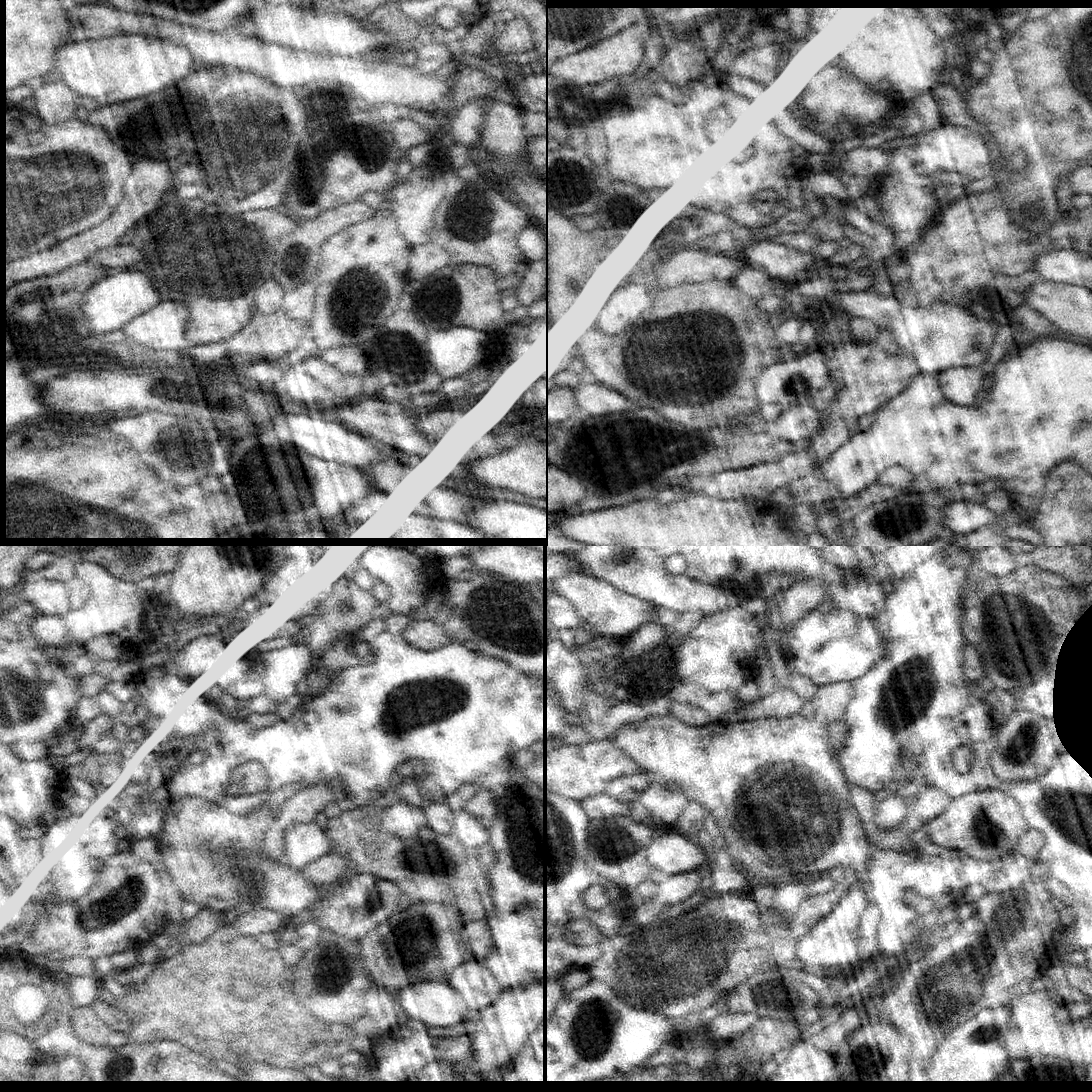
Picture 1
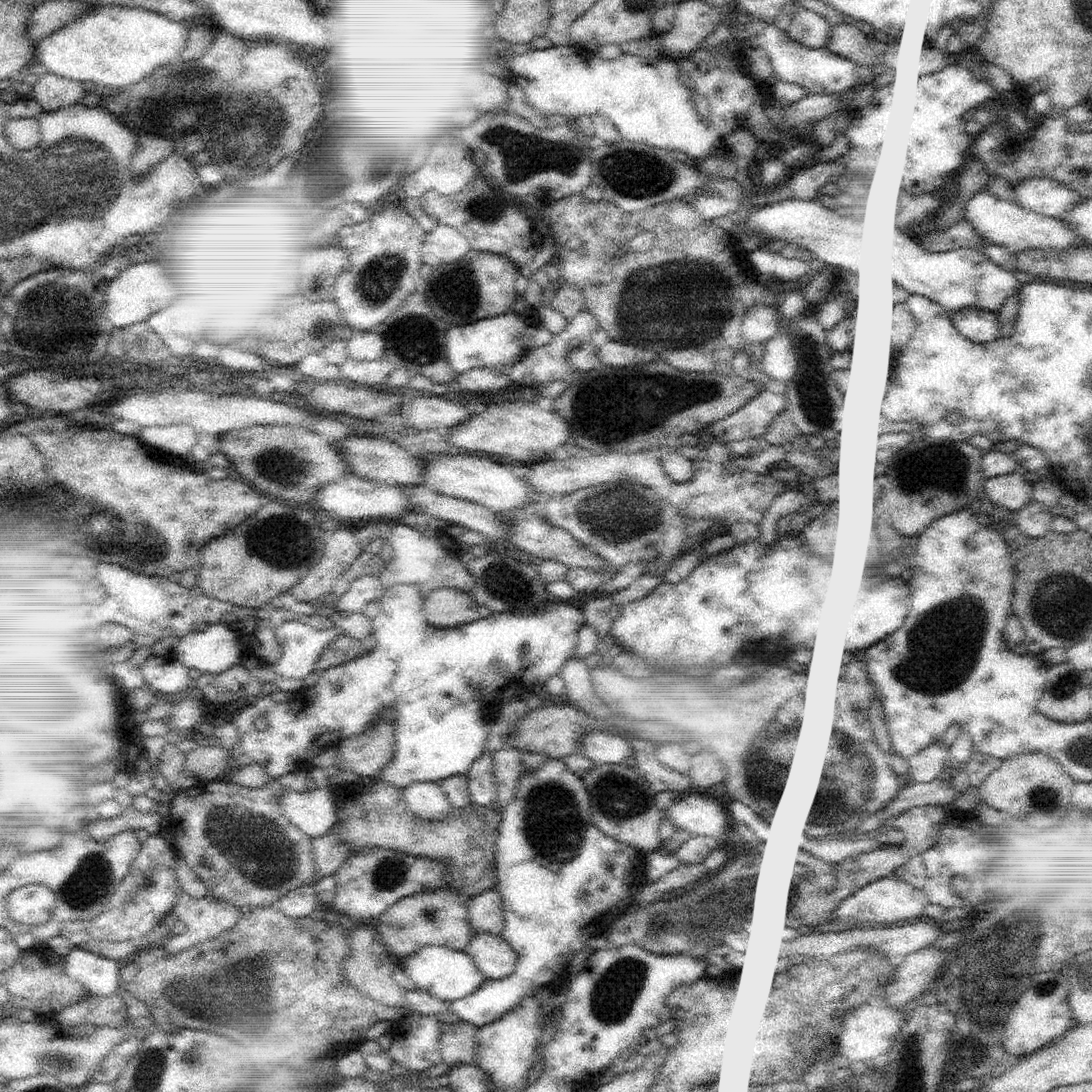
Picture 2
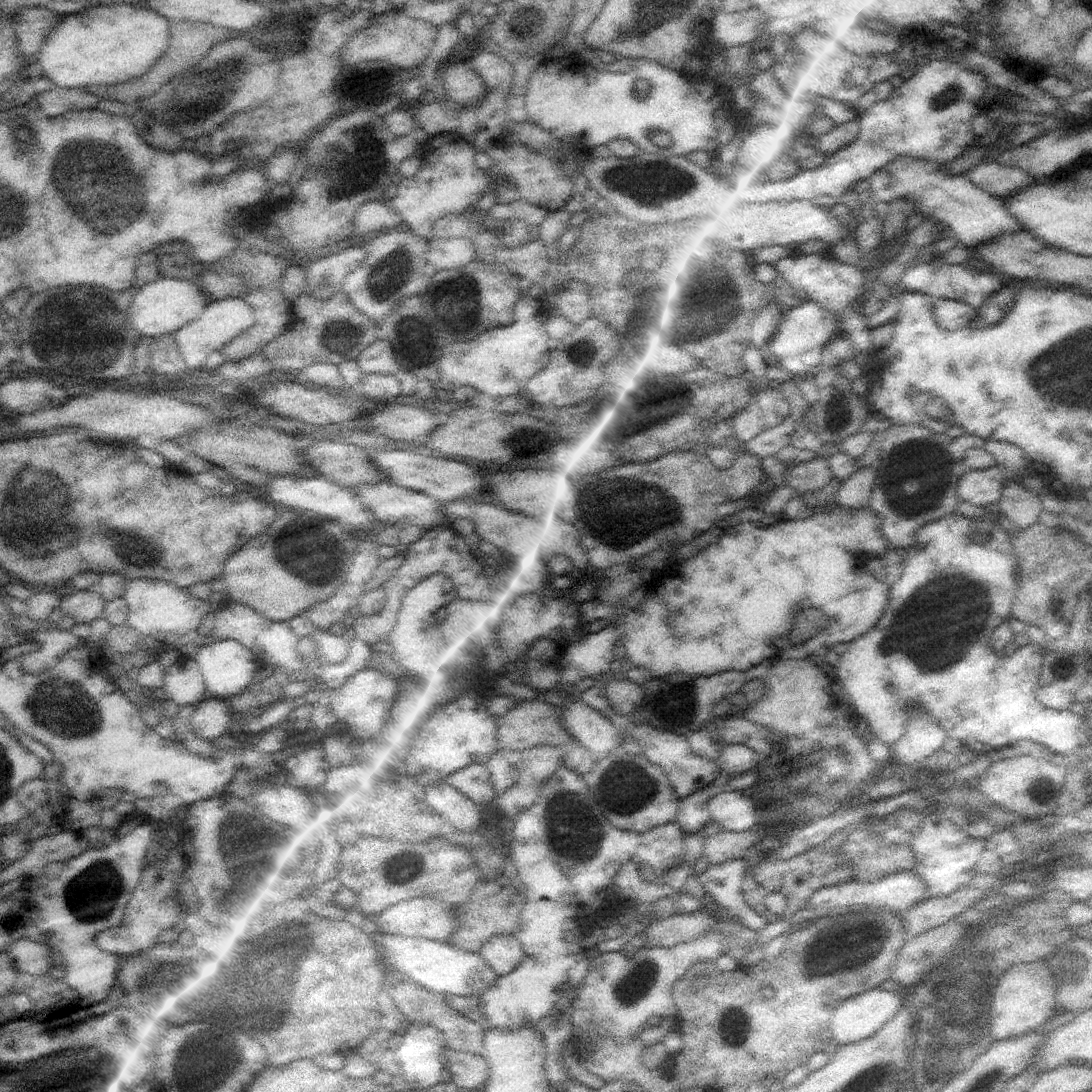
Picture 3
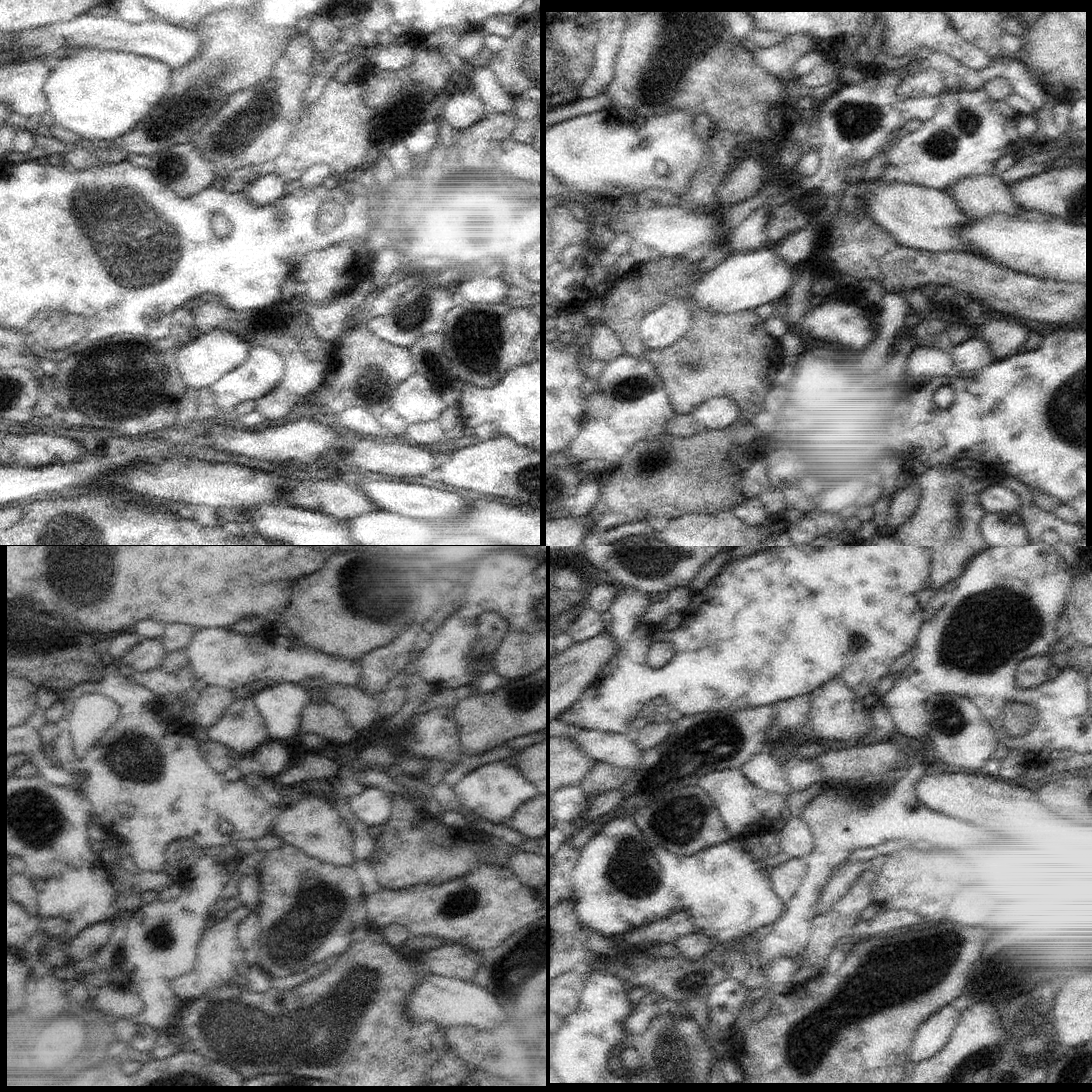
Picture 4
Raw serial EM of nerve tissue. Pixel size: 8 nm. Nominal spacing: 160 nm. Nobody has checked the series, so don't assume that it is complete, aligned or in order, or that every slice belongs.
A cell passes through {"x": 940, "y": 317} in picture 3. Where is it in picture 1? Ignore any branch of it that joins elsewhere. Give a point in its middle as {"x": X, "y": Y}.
{"x": 962, "y": 385}

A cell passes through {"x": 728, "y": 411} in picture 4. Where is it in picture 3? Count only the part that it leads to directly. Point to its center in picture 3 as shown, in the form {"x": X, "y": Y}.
{"x": 669, "y": 359}

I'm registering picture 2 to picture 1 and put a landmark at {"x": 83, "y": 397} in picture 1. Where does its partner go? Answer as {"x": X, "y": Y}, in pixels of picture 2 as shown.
{"x": 92, "y": 392}

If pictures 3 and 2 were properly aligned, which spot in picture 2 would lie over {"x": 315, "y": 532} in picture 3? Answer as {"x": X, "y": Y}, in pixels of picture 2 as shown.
{"x": 301, "y": 523}

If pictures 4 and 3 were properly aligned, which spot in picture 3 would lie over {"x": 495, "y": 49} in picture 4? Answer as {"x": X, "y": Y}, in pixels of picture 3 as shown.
{"x": 479, "y": 15}

